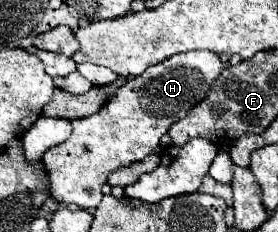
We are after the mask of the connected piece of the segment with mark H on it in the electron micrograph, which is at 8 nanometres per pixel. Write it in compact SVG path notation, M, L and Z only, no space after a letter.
M195 50L175 54L163 64L147 68L141 76L131 78L119 88L115 100L107 102L97 114L73 120L69 140L47 150L43 164L49 176L49 190L57 202L77 204L91 210L101 202L101 186L117 168L139 162L157 150L159 140L169 126L181 120L195 104L199 104L213 80L221 74L223 64L215 52Z

